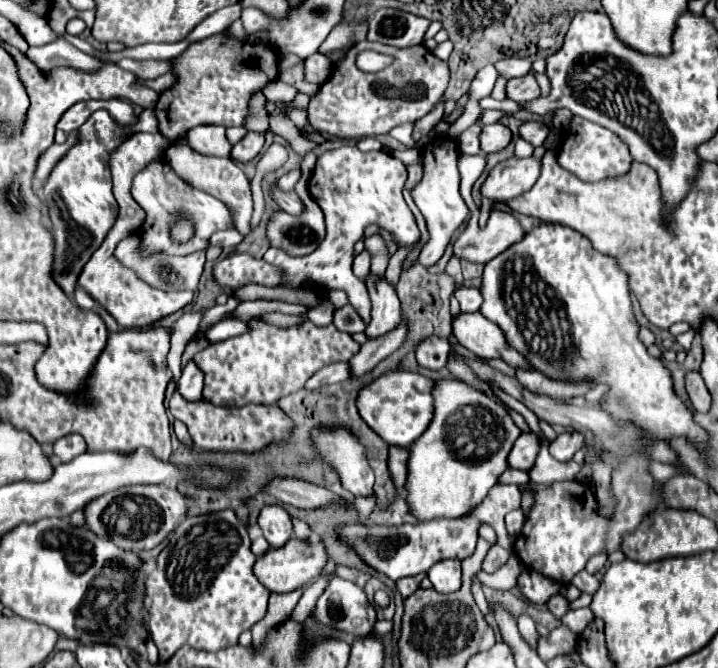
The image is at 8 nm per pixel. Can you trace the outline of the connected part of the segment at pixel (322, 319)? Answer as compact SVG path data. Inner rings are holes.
M324 300L320 305L310 309L307 318L316 325L329 325L332 323L335 309L329 300Z

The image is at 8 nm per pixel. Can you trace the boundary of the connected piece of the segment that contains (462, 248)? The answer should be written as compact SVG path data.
M492 211L486 227L478 227L476 219L468 221L460 237L452 243L454 257L470 263L488 263L522 237L524 231L510 211Z

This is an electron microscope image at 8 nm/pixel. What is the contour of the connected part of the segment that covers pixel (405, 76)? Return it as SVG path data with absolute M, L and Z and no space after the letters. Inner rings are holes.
M362 41L348 49L348 53L334 63L328 81L322 83L318 93L310 99L308 121L314 131L328 133L340 139L384 135L396 125L414 123L420 117L424 117L440 101L442 93L446 91L448 79L448 65L424 45L392 49L390 45ZM364 49L390 53L396 57L396 61L378 73L364 73L356 67L356 55Z

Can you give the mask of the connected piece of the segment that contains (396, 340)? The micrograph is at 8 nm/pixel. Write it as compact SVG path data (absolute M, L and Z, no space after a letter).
M402 319L400 327L394 329L392 333L380 337L380 339L374 339L374 341L368 341L366 347L360 347L360 353L356 353L356 357L352 357L350 367L352 367L352 377L360 377L368 371L372 371L384 357L388 357L392 351L396 351L404 339L406 339L406 319Z

